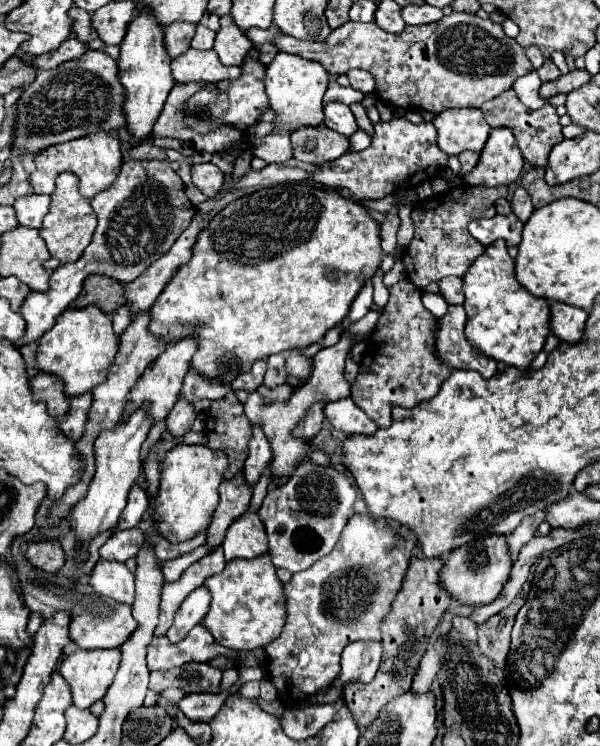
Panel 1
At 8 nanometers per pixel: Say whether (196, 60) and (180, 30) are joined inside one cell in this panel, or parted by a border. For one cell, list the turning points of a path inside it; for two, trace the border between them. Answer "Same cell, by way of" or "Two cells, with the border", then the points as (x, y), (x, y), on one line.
Two cells, with the border (172, 60), (179, 58), (179, 55), (186, 53), (190, 48)

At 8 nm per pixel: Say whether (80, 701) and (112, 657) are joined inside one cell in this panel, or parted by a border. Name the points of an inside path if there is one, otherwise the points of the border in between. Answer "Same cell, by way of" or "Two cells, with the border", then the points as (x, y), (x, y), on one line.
Same cell, by way of (76, 689), (89, 679)

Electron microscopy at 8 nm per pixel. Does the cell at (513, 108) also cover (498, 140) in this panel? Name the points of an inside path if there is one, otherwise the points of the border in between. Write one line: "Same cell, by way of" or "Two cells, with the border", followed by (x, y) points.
Two cells, with the border (492, 130), (501, 127), (511, 129), (513, 135), (515, 136), (517, 145), (521, 150), (521, 155), (523, 156), (523, 159), (526, 162)

